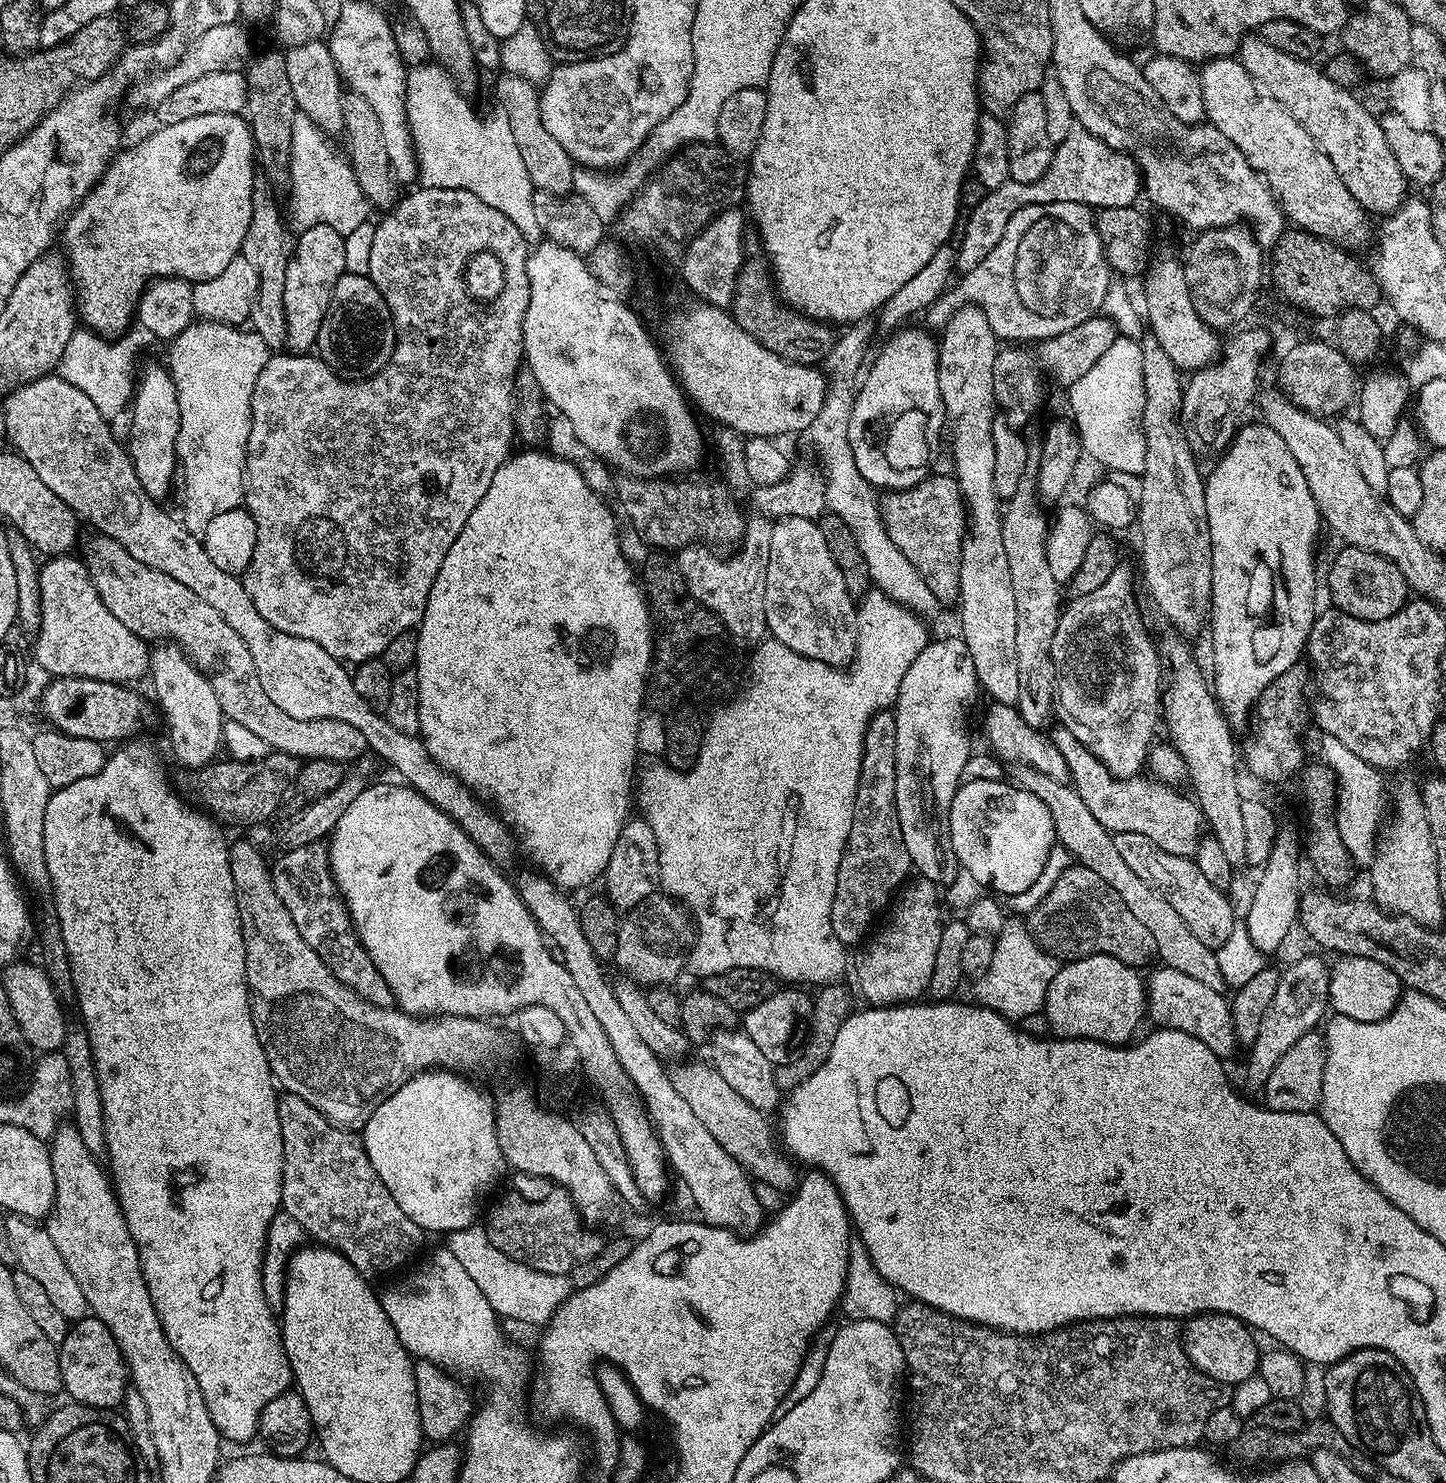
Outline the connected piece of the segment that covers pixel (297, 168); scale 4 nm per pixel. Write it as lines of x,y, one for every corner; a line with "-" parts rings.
297,113
291,134
289,164
290,214
289,221
309,232
314,227
332,227
340,236
351,237
372,214
372,207
358,186
352,165
332,148
329,137
303,113

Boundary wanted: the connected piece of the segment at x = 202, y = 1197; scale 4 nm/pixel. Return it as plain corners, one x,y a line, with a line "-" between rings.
136,742
117,747
120,749
105,759
98,774
51,793
46,803
45,858
58,922
61,924
61,938
73,978
74,1004
80,1007
80,1016
84,1019
82,1027
92,1047
100,1087
108,1156
106,1168
116,1201
130,1230
130,1238
138,1250
146,1290
150,1290
158,1322
162,1322
162,1330
170,1346
178,1358
182,1358
190,1374
194,1374
194,1382
198,1382
198,1390
202,1390
202,1398
206,1402
206,1410
210,1410
214,1426
225,1441
244,1444
252,1435
257,1435
266,1402
289,1391
293,1383
292,1367
284,1349
282,1324
277,1313
276,1316
272,1313
275,1312
273,1305
269,1304
262,1286
268,1227
282,1208
284,1155
282,1126
278,1122
276,1109
278,1088
252,1017
252,1001
246,978
246,946
242,938
234,874
230,874
230,840
224,837
225,829
211,815
205,814
199,807
191,808
186,801
176,797
163,770
156,765
155,754
146,745
132,743

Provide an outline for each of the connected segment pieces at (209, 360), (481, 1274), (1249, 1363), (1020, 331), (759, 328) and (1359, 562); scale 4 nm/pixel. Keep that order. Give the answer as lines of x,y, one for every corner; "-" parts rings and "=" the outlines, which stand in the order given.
197,319
167,345
172,380
176,383
181,406
181,428
176,440
178,465
185,471
186,492
182,497
182,522
191,532
202,534
218,514
241,507
244,498
244,459
248,453
248,435
252,424
254,382
266,366
270,349
258,333
244,326
=
473,1222
469,1228
447,1233
446,1247
452,1251
454,1258
458,1258
458,1262
462,1262
462,1267
466,1269
466,1274
470,1274
470,1279
478,1285
478,1290
482,1290
482,1294
486,1294
486,1302
490,1302
497,1317
504,1319
505,1316
508,1320
516,1319
520,1324
543,1326
556,1313
558,1306
562,1304
564,1299
571,1296
574,1291
574,1285
571,1284
571,1279
567,1275
539,1272
506,1254
502,1254
498,1250
498,1246
494,1246
494,1242
490,1242
487,1227
480,1225
479,1228
479,1223
=
1204,1312
1200,1316
1191,1317
1182,1328
1184,1349
1190,1362
1220,1386
1235,1386
1257,1375
1261,1349
1256,1348
1255,1338
1253,1329
1248,1325
1221,1312
=
1050,202
1049,204
1031,204
1026,206
1022,210
1018,210
1014,214
1014,218
1010,218
1010,222
1006,222
1006,230
1002,234
1002,238
998,238
998,246
994,246
994,250
990,250
990,254
986,254
986,258
982,258
982,262
974,270
963,273
960,285
953,287
951,290
944,293
943,296
938,297
935,302
932,304
931,308
928,309
926,313
926,319
929,320
932,324
937,324
937,326
943,326
948,323
948,320
952,316
953,312
958,308
964,307
965,304
974,304
976,307
982,310
982,314
986,314
986,322
990,326
990,330
996,335
997,341
1000,342
1024,342
1020,340
1041,340
1041,342
1047,342
1053,340
1058,334
1066,334
1066,330
1074,330
1074,326
1082,326
1082,322
1086,322
1092,316
1097,315
1103,309
1104,299
1106,298
1106,290
1114,283
1113,273
1108,267
1108,259
1104,257
1104,251
1102,250
1102,242
1098,238
1098,230
1094,226
1094,212
1093,209
1089,208
1086,204
1079,204
1078,202
=
745,227
742,234
744,261
740,273
736,276
736,285
730,305
730,315
736,325
746,330
750,338
757,340
766,350
778,354
783,360
792,364
816,366
823,361
834,343
834,332
823,320
811,320
800,312
789,308
780,298
774,287
768,255
764,252
764,244
755,227
=
1344,546
1341,549
1340,553
1337,551
1333,555
1326,591
1332,595
1332,600
1336,603
1333,605
1344,615
1353,616
1359,620
1385,620
1396,615
1405,604
1409,603
1410,589
1408,583
1402,578
1402,570
1398,570
1398,566
1394,566
1394,562
1390,562
1370,550
1351,546

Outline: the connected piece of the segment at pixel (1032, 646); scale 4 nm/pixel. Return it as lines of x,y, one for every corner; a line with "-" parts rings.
1025,478
1020,483
1020,491
1012,495
1002,516
1004,526
1002,546
1006,546
1006,558
1010,562
1010,582
1014,582
1014,606
1018,610
1018,631
1014,634
1014,650
1018,654
1018,698
1016,699
1018,715
1029,728
1041,730
1040,728
1047,726
1048,719
1052,716
1052,706
1054,710
1056,670
1051,658
1051,643
1062,611
1062,601
1060,602
1062,584
1054,578
1054,574
1050,574
1050,562
1046,562
1044,542
1050,524
1047,519
1044,521
1044,516
1036,505
1037,497
1032,493
1033,488
1033,481

